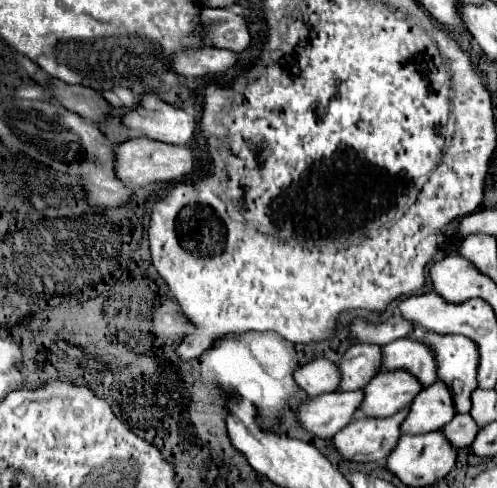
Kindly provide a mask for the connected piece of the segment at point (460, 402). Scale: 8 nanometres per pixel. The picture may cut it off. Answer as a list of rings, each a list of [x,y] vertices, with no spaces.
[[[420,328],[414,330],[412,338],[428,344],[434,354],[436,354],[436,362],[438,362],[438,378],[444,380],[452,392],[454,398],[454,406],[458,412],[470,412],[470,394],[476,390],[478,380],[476,380],[476,372],[478,372],[478,346],[476,342],[472,342],[466,336],[460,334],[424,334]]]

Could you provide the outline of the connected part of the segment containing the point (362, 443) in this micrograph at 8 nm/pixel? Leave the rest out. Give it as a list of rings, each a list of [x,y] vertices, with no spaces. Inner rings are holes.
[[[410,406],[386,418],[360,418],[350,422],[334,436],[334,446],[346,460],[384,460],[396,448],[402,436],[400,424],[408,416],[408,410]]]

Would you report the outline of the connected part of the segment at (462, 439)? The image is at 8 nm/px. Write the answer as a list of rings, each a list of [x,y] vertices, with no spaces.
[[[456,414],[454,420],[442,428],[444,436],[450,440],[450,444],[454,444],[454,448],[470,446],[474,442],[478,430],[480,430],[480,426],[474,422],[474,418],[470,414]]]

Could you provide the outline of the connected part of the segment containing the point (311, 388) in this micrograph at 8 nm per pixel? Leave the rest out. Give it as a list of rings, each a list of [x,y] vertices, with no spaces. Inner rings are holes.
[[[320,358],[298,368],[294,372],[294,378],[308,396],[320,396],[328,392],[338,392],[342,374],[334,362]]]

